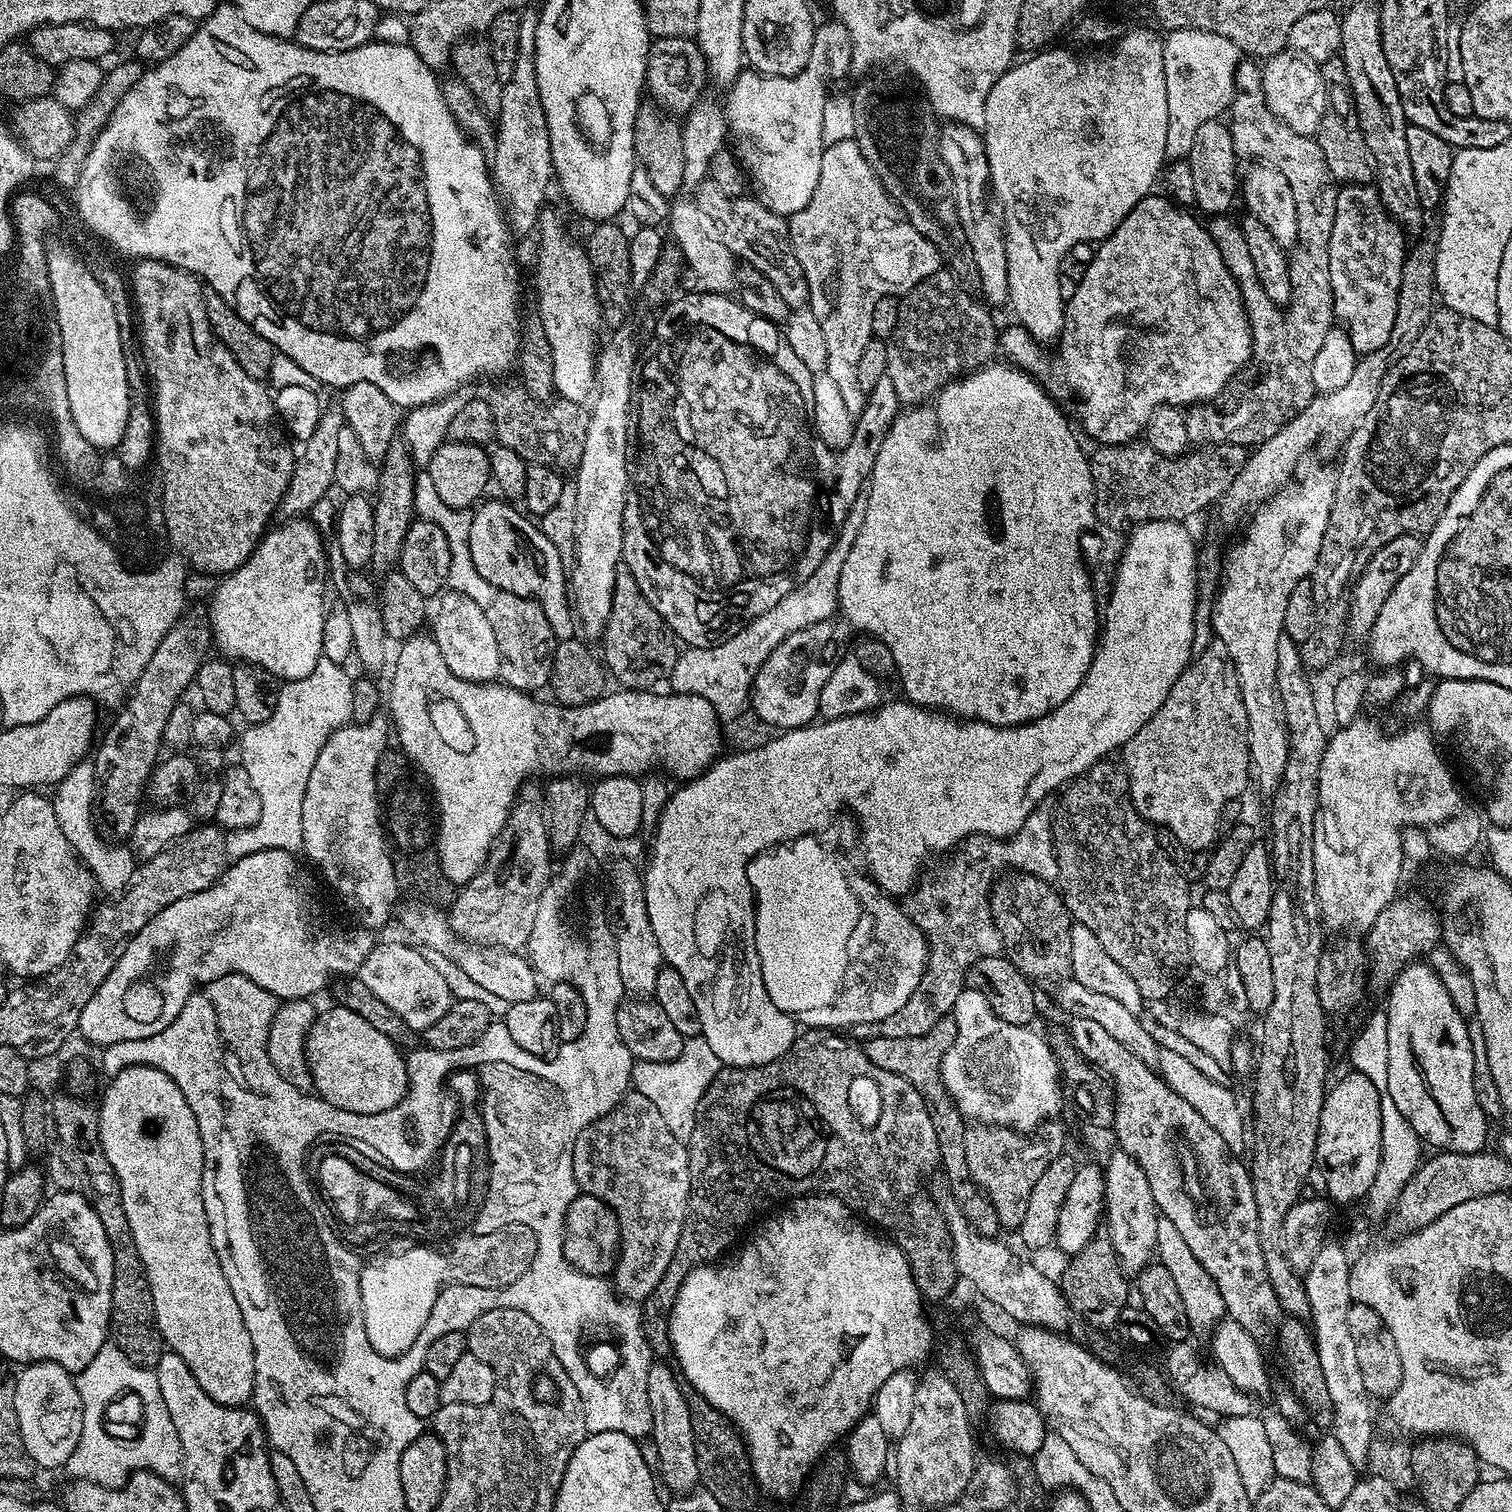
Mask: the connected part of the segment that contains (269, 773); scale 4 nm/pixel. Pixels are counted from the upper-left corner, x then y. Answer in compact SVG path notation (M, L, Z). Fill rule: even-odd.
M321 658L304 678L290 680L279 685L276 694L276 705L266 718L266 722L245 727L244 737L240 740L240 760L242 770L250 774L250 782L262 802L262 812L258 814L258 822L249 828L238 828L229 831L224 838L224 851L232 860L241 860L262 850L286 850L299 853L304 847L302 842L302 798L306 794L306 786L310 782L310 770L314 770L314 762L318 758L318 750L330 738L334 730L343 728L351 721L351 690L353 677L344 673L345 665Z

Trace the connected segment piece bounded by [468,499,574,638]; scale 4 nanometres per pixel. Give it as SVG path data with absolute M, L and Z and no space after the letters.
M500 500L481 503L471 513L468 545L470 558L474 566L478 566L478 574L482 574L482 578L486 578L486 582L499 591L538 601L556 637L571 637L574 632L574 612L566 591L566 564L560 561L557 541L546 538L543 527L536 525L535 528L532 525L535 523L519 507L516 509L511 503Z

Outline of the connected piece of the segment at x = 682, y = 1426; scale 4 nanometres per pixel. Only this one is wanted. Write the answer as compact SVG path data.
M654 1362L650 1366L650 1374L647 1375L647 1397L652 1419L650 1440L656 1447L657 1465L655 1464L655 1467L658 1469L658 1476L663 1487L665 1484L672 1494L683 1494L693 1491L700 1484L698 1458L694 1450L696 1425L692 1414L692 1404L684 1397L685 1389L682 1387L681 1377L671 1367L669 1368L664 1365L664 1362Z

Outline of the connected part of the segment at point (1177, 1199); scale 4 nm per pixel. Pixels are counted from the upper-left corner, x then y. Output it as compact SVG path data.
M1078 1018L1071 1021L1070 1031L1076 1049L1093 1068L1099 1068L1111 1083L1116 1094L1116 1113L1111 1131L1116 1132L1119 1151L1130 1154L1130 1158L1142 1166L1142 1174L1146 1174L1150 1182L1150 1194L1154 1194L1157 1212L1174 1222L1186 1246L1190 1246L1190 1251L1194 1253L1194 1258L1198 1258L1206 1274L1214 1278L1214 1286L1218 1286L1222 1294L1227 1319L1238 1322L1238 1326L1247 1330L1250 1338L1257 1340L1260 1345L1268 1346L1271 1340L1273 1343L1280 1331L1282 1309L1266 1270L1258 1226L1258 1202L1254 1198L1249 1165L1244 1165L1244 1160L1231 1152L1222 1136L1190 1106L1185 1097L1164 1081L1156 1068L1146 1066L1138 1054L1130 1054L1130 1050L1126 1050L1122 1042L1117 1042L1099 1022Z

